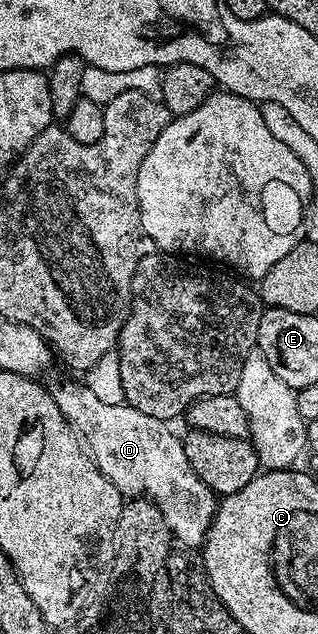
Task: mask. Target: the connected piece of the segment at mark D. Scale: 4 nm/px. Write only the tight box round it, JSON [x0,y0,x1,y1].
[51,381,219,547]

